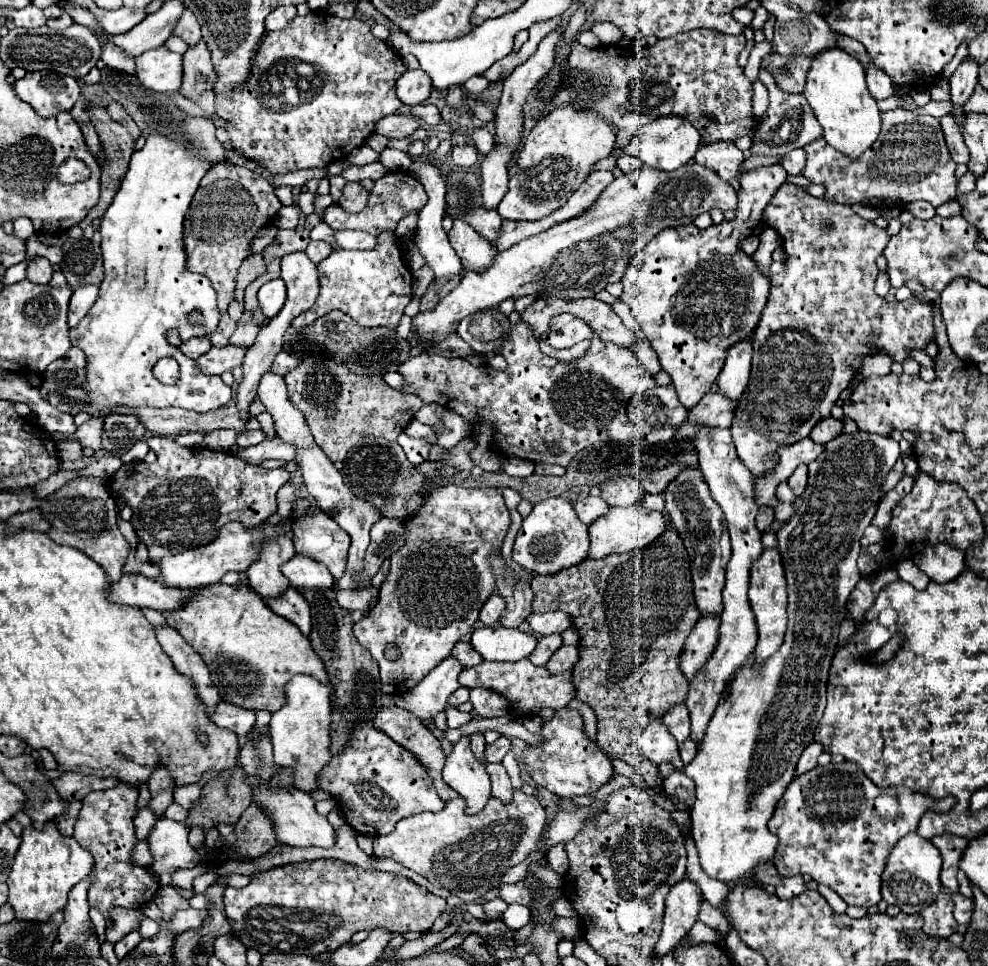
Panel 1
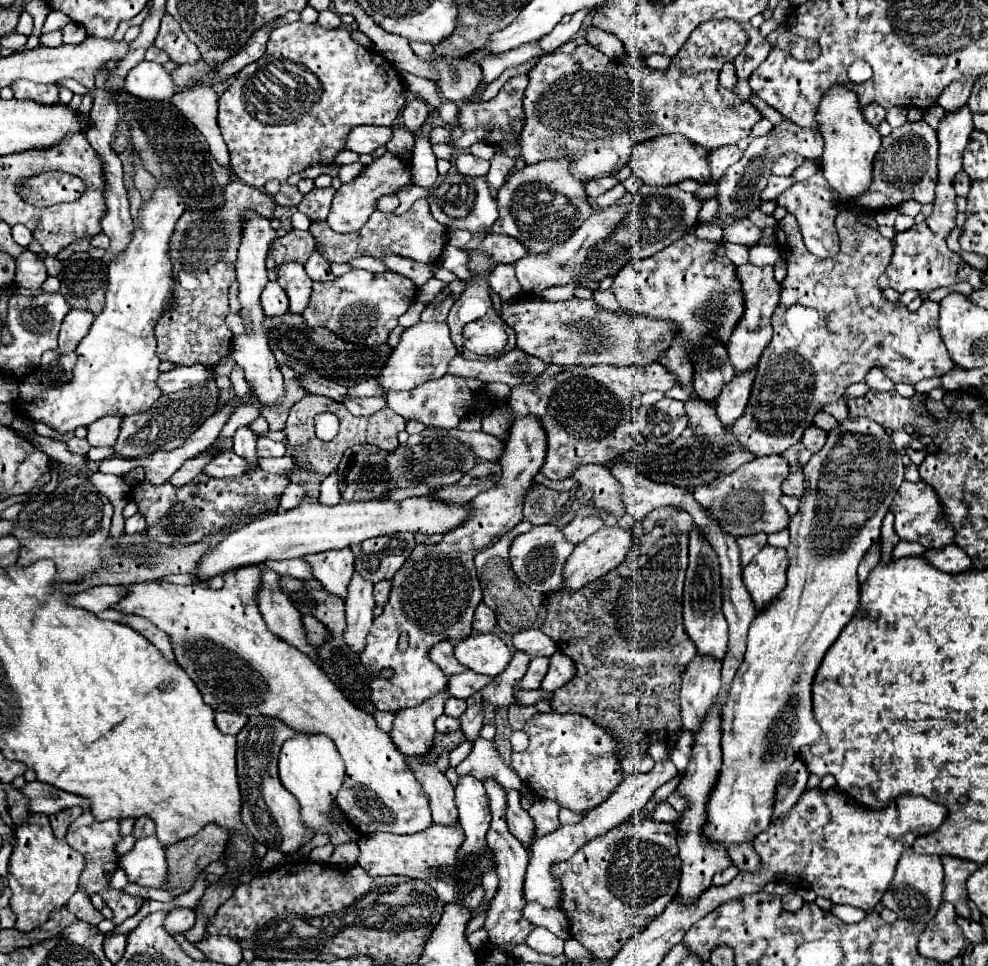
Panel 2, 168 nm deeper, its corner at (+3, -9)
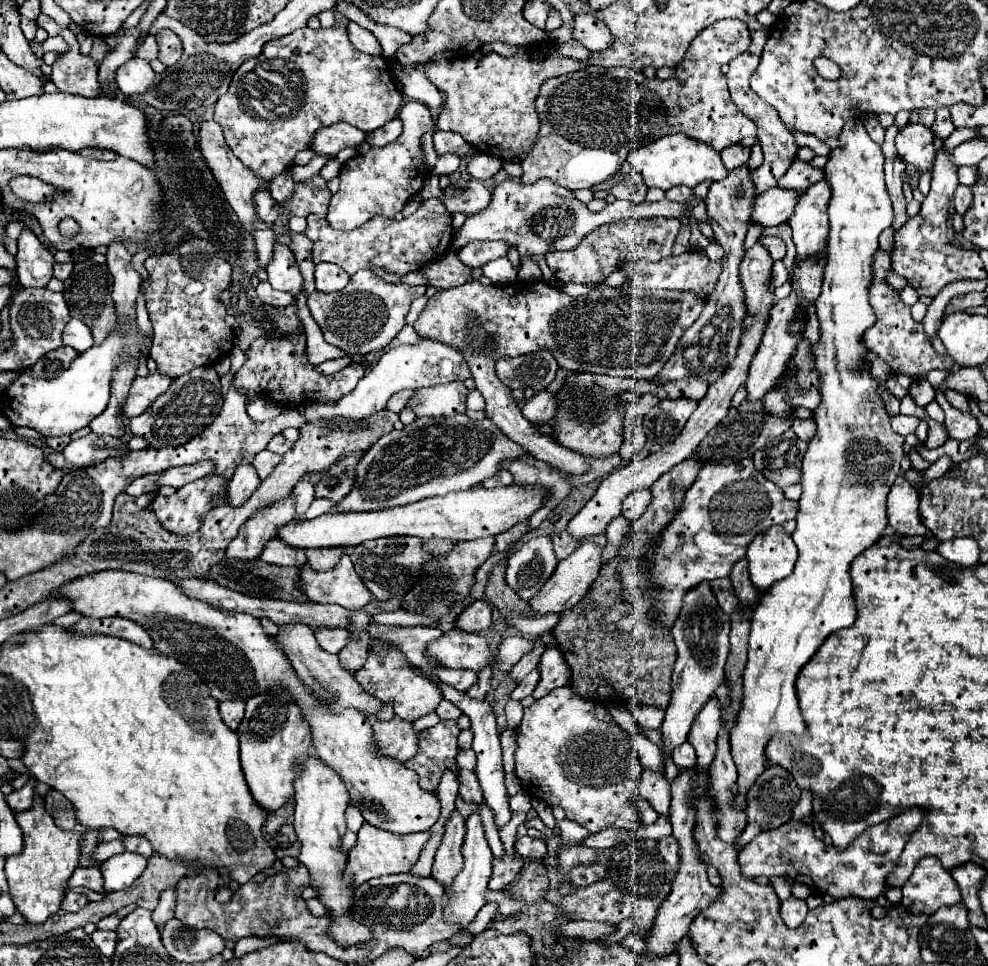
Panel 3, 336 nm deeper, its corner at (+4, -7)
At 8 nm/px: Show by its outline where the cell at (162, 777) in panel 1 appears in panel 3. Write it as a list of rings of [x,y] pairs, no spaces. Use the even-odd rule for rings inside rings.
[[[143,835],[123,837],[123,843],[125,843],[125,849],[127,849],[127,851],[133,851],[133,853],[139,853],[139,855],[145,855],[145,857],[149,857],[149,855],[153,853],[151,843],[149,843]]]

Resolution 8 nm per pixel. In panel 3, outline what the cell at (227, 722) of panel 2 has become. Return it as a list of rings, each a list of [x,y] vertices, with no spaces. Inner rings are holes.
[[[223,701],[219,703],[219,713],[221,713],[221,719],[223,723],[235,731],[243,719],[243,713],[245,713],[245,703],[243,701]]]

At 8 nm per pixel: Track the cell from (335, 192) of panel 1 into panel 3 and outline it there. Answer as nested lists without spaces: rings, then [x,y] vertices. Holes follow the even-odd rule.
[[[315,175],[307,183],[295,183],[295,193],[289,201],[283,203],[283,207],[291,215],[307,217],[307,215],[327,215],[327,207],[331,201],[331,191],[327,189],[327,181]]]

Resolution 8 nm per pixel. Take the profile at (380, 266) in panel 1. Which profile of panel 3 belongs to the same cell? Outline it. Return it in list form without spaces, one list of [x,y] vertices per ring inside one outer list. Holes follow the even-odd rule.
[[[357,271],[347,287],[341,293],[323,293],[323,291],[313,291],[307,293],[307,307],[313,315],[313,319],[317,321],[317,325],[323,331],[323,337],[329,345],[335,345],[339,349],[343,349],[349,355],[363,355],[363,353],[375,353],[381,351],[383,347],[387,347],[393,337],[401,331],[401,327],[405,325],[405,315],[409,311],[409,305],[415,297],[425,293],[425,285],[407,285],[407,283],[387,283],[383,279],[379,279],[373,271]]]

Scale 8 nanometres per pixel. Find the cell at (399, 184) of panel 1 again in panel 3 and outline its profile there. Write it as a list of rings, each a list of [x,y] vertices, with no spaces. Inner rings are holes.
[[[439,199],[421,201],[419,209],[401,221],[375,217],[365,225],[353,231],[335,231],[329,223],[317,215],[307,217],[307,237],[313,241],[313,263],[329,261],[343,267],[349,275],[355,275],[359,269],[383,267],[389,273],[409,273],[421,269],[425,263],[443,257],[451,245],[451,215],[445,215]]]

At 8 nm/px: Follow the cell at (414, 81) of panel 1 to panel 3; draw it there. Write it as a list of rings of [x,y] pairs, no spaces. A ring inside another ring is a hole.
[[[407,101],[399,111],[399,119],[403,121],[403,133],[397,141],[381,149],[371,147],[369,153],[357,155],[343,165],[339,173],[341,185],[331,199],[327,213],[327,223],[333,229],[357,229],[375,215],[395,217],[395,213],[403,209],[405,201],[423,187],[423,181],[429,177],[429,171],[421,159],[421,135],[435,125],[431,119],[431,111],[419,101]]]

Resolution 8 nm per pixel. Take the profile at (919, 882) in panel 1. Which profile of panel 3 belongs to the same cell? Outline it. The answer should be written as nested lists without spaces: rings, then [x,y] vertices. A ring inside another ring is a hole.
[[[919,859],[911,879],[901,887],[901,907],[911,915],[933,915],[939,907],[961,903],[961,893],[939,859]]]

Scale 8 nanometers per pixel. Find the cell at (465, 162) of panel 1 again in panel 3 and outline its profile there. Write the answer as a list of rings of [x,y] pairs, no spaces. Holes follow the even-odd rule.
[[[477,153],[471,157],[467,165],[467,173],[475,179],[489,179],[503,167],[503,161],[499,161],[495,155],[489,153]]]

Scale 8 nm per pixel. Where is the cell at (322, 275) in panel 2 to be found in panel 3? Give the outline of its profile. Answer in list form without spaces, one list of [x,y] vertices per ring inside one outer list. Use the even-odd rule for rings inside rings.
[[[317,263],[315,265],[315,285],[319,291],[331,293],[331,291],[341,291],[349,281],[349,275],[341,269],[335,267],[333,263]]]

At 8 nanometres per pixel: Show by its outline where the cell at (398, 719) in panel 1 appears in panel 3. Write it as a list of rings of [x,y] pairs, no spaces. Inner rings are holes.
[[[453,811],[445,823],[445,833],[443,841],[435,853],[435,863],[433,863],[433,877],[449,889],[453,877],[459,873],[461,867],[461,843],[465,837],[465,819],[459,815],[459,811]]]

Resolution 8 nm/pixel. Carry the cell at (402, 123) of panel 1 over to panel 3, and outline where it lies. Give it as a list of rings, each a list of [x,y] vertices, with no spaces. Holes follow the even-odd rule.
[[[335,123],[331,127],[323,127],[315,139],[311,149],[315,153],[325,153],[329,157],[335,157],[345,147],[359,147],[365,141],[367,133],[351,127],[349,123]]]

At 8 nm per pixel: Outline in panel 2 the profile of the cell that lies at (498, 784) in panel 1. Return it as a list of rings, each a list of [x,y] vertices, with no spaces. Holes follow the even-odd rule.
[[[506,791],[506,797],[508,797],[506,819],[508,819],[510,833],[524,845],[524,849],[530,849],[530,845],[534,841],[534,821],[528,815],[528,811],[524,811],[520,807],[520,793],[518,791]]]

